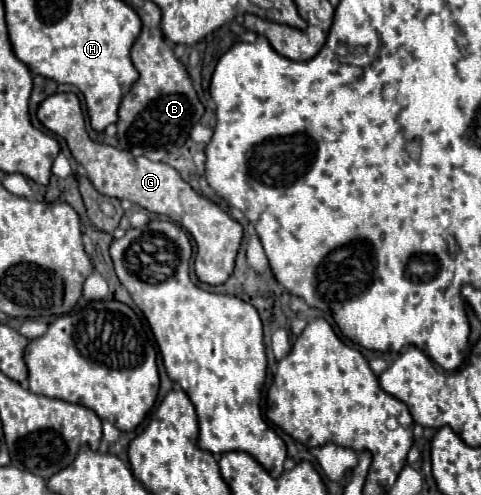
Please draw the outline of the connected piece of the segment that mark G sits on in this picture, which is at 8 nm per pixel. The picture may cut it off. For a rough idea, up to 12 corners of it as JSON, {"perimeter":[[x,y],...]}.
{"perimeter":[[73,92],[37,118],[101,194],[183,226],[201,282],[231,276],[243,226],[165,162],[93,142]]}

